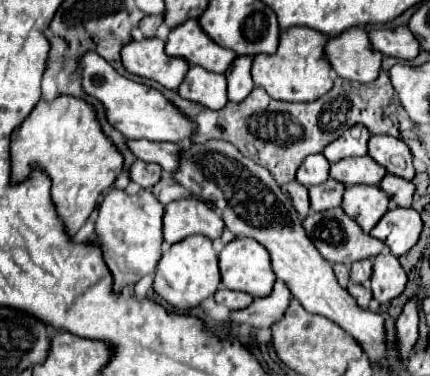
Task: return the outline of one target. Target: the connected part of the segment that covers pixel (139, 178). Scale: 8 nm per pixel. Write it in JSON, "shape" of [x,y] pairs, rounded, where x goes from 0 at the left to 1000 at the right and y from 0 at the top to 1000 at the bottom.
{"shape":[[[314,426],[300,447],[300,473],[305,484],[319,484],[328,500],[351,500],[370,484],[379,452],[360,436],[342,436],[333,426]]]}

